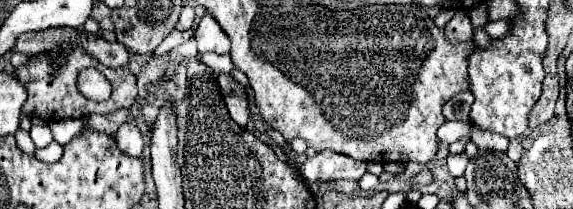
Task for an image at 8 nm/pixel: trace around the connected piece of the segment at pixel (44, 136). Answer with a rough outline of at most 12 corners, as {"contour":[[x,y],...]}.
{"contour":[[33,125],[35,147],[47,147],[53,141],[47,125]]}

